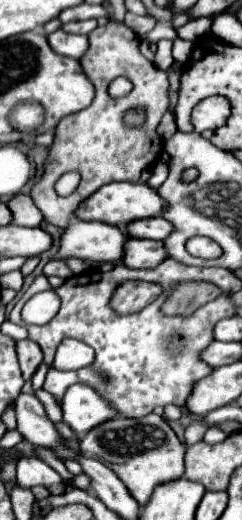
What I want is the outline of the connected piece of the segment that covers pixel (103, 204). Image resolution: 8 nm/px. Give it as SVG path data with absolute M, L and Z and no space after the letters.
M115 182L115 184L105 184L103 188L99 188L99 192L91 194L91 198L83 200L83 204L79 204L79 212L75 212L75 218L77 220L103 220L107 224L117 224L119 228L123 228L125 224L133 220L157 216L161 214L163 208L165 208L165 200L157 194L157 190L149 188L147 184Z

